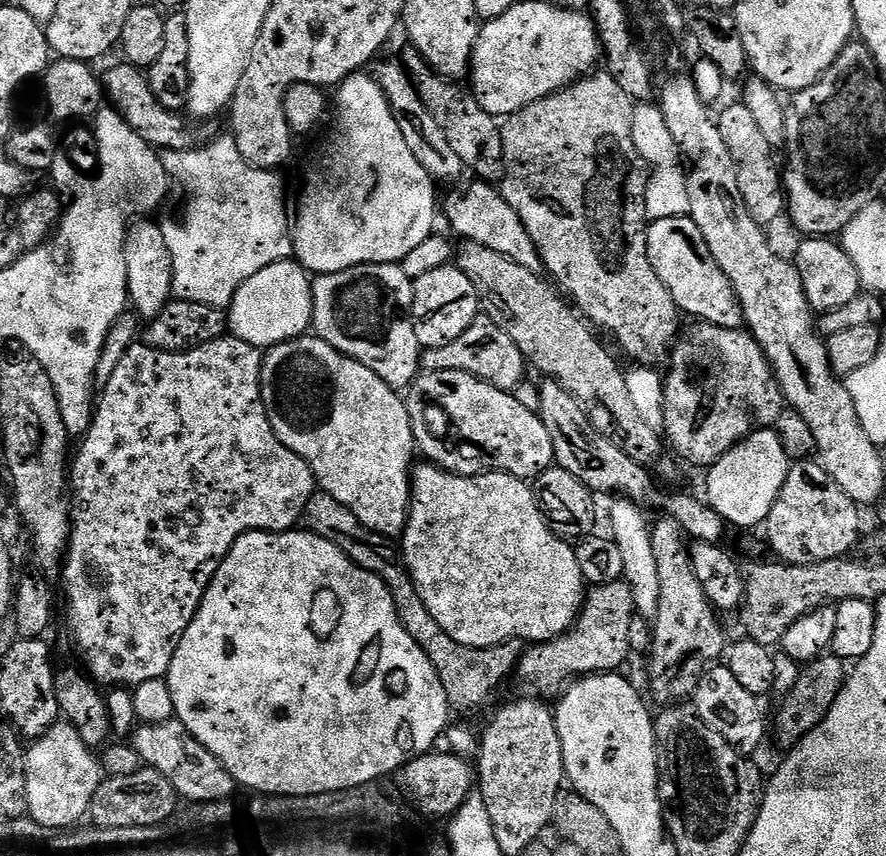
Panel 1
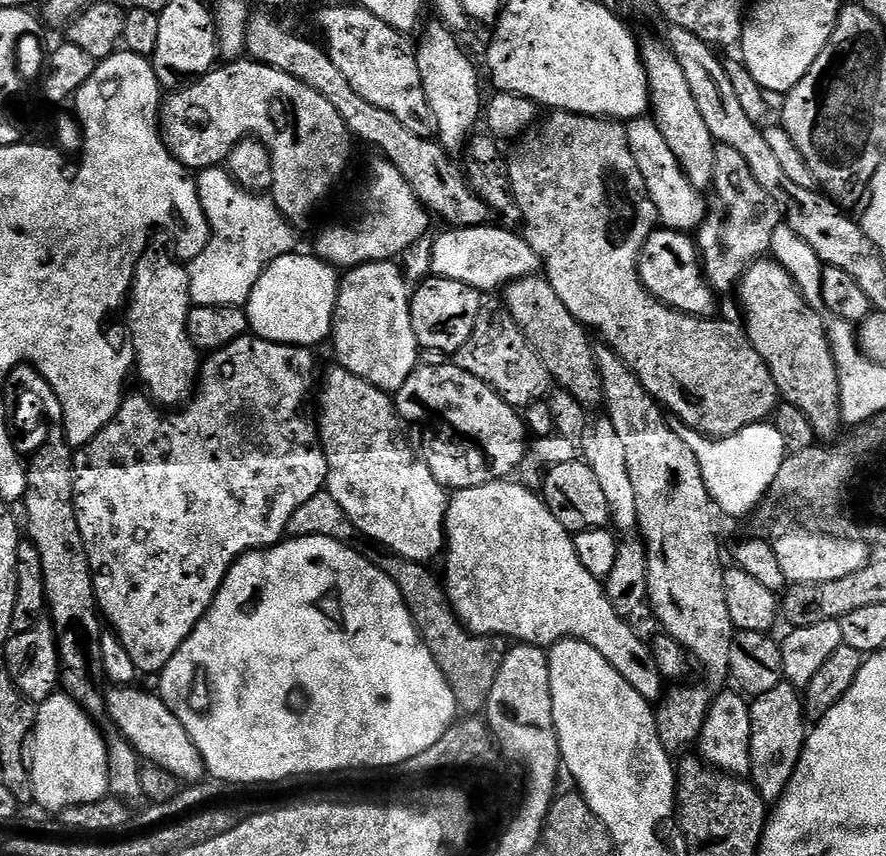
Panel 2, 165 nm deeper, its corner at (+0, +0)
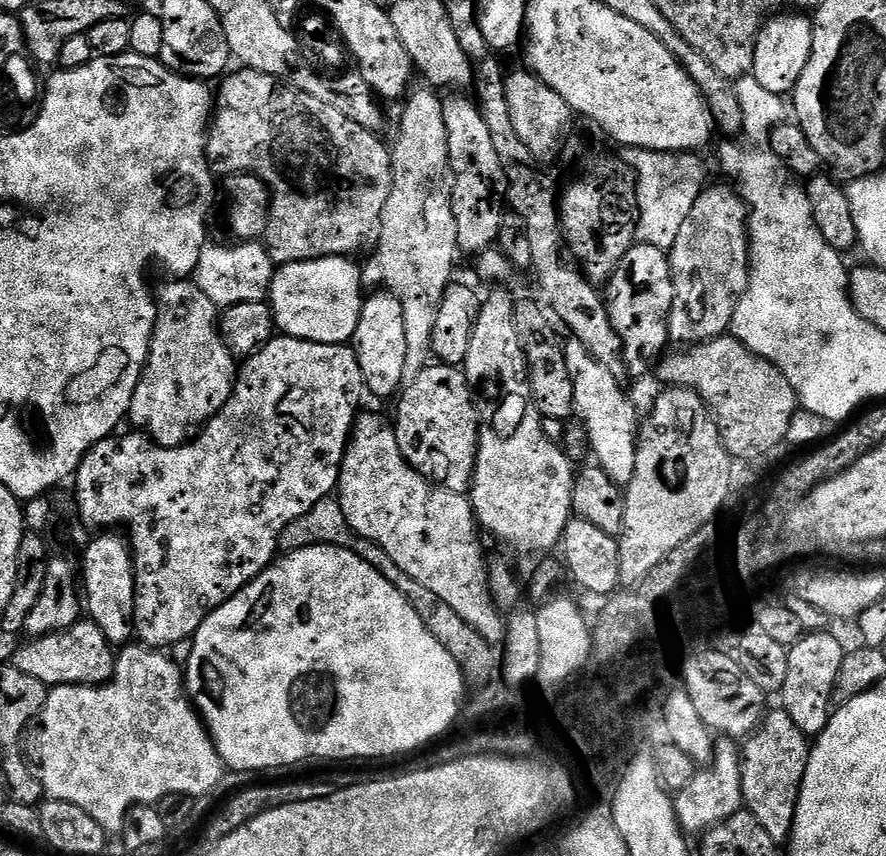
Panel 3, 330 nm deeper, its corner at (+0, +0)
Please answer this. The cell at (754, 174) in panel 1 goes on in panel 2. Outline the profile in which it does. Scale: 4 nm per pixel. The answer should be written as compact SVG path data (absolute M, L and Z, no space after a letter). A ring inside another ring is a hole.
M716 145L712 188L724 212L709 211L694 241L708 285L713 292L723 294L739 285L741 276L754 261L769 255L768 247L772 244L776 227L781 227L782 213L774 198L758 186L754 174L750 174L750 166L746 166L746 158L742 158L734 146Z

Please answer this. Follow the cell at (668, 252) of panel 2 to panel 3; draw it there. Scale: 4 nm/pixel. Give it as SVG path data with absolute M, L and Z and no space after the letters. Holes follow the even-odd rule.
M639 242L633 244L608 279L606 303L610 322L624 347L624 362L628 365L629 377L644 376L651 368L653 371L665 351L664 344L669 343L668 319L674 306L674 282L668 252L658 246Z

